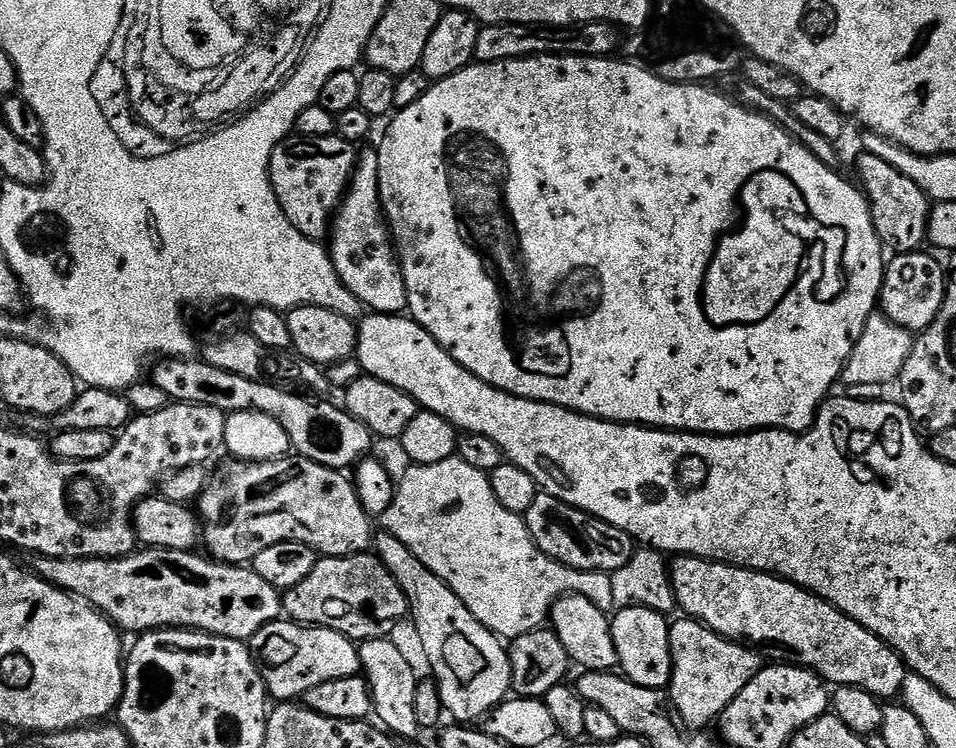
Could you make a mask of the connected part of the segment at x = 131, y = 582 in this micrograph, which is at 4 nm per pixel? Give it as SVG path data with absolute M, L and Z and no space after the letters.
M145 547L143 550L131 552L129 556L119 556L118 558L50 558L49 556L41 556L35 562L34 571L46 582L50 582L54 586L58 586L63 592L69 592L72 596L82 598L87 604L92 604L99 612L103 612L117 629L123 630L125 633L143 634L145 632L154 632L166 628L183 628L194 632L209 632L215 636L225 636L231 640L251 641L252 635L258 630L262 630L267 624L272 624L282 616L282 596L274 587L270 586L270 582L262 582L262 578L258 578L258 574L253 572L251 567L237 566L234 564L222 564L211 558L205 558L203 555L195 556L195 551L175 552L172 548L150 548Z

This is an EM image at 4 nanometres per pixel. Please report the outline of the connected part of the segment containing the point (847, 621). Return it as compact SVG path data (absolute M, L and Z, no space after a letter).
M677 555L670 564L675 603L685 617L699 620L705 628L714 630L728 640L749 645L761 653L772 655L776 662L787 662L815 672L832 686L845 684L866 690L881 701L888 702L900 696L906 675L906 665L899 654L884 644L870 630L842 614L833 604L823 600L791 580L783 580L771 572L755 572L752 568L737 568L721 564L719 560L703 560L701 556Z

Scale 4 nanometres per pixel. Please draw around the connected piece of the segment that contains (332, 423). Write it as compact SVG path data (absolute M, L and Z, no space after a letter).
M164 358L156 366L152 376L150 372L151 383L156 384L158 390L166 390L169 401L214 406L225 414L234 412L270 414L275 420L282 422L293 449L306 460L313 460L327 468L348 470L348 467L351 469L360 464L373 451L372 431L362 426L362 422L358 422L358 418L350 415L339 403L336 405L324 400L328 398L316 399L266 380L238 378L238 374L218 370L196 358Z

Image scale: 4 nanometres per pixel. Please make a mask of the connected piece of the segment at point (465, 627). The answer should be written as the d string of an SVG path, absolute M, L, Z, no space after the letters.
M384 529L377 531L373 535L373 549L375 555L390 570L390 574L407 596L409 611L412 613L412 618L416 620L416 632L420 638L422 650L434 672L432 674L439 686L445 711L450 716L452 714L457 719L455 721L460 724L474 724L485 719L492 709L507 699L511 693L512 662L507 647L499 637L482 626L466 608L466 604L436 574L427 570L413 552L403 546L394 535Z

